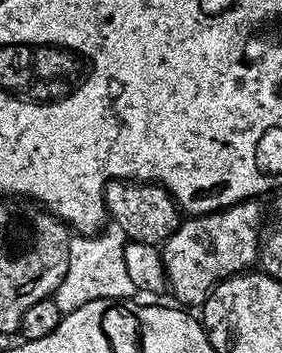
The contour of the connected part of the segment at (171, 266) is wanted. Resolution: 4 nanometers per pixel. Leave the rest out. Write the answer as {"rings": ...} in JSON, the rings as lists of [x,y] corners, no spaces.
{"rings":[[[246,199],[222,211],[186,217],[176,233],[168,237],[160,254],[166,267],[166,281],[182,303],[205,303],[207,295],[231,275],[251,270],[259,262],[264,238],[262,207],[258,199]]]}

